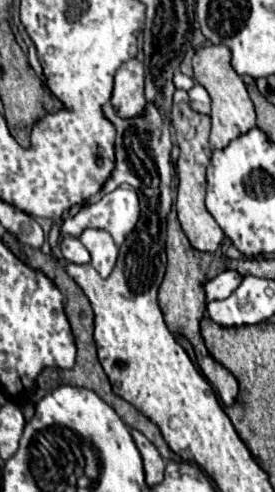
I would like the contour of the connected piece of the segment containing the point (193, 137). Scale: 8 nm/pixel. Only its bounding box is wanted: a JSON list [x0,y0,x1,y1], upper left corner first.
[171,91,224,253]

